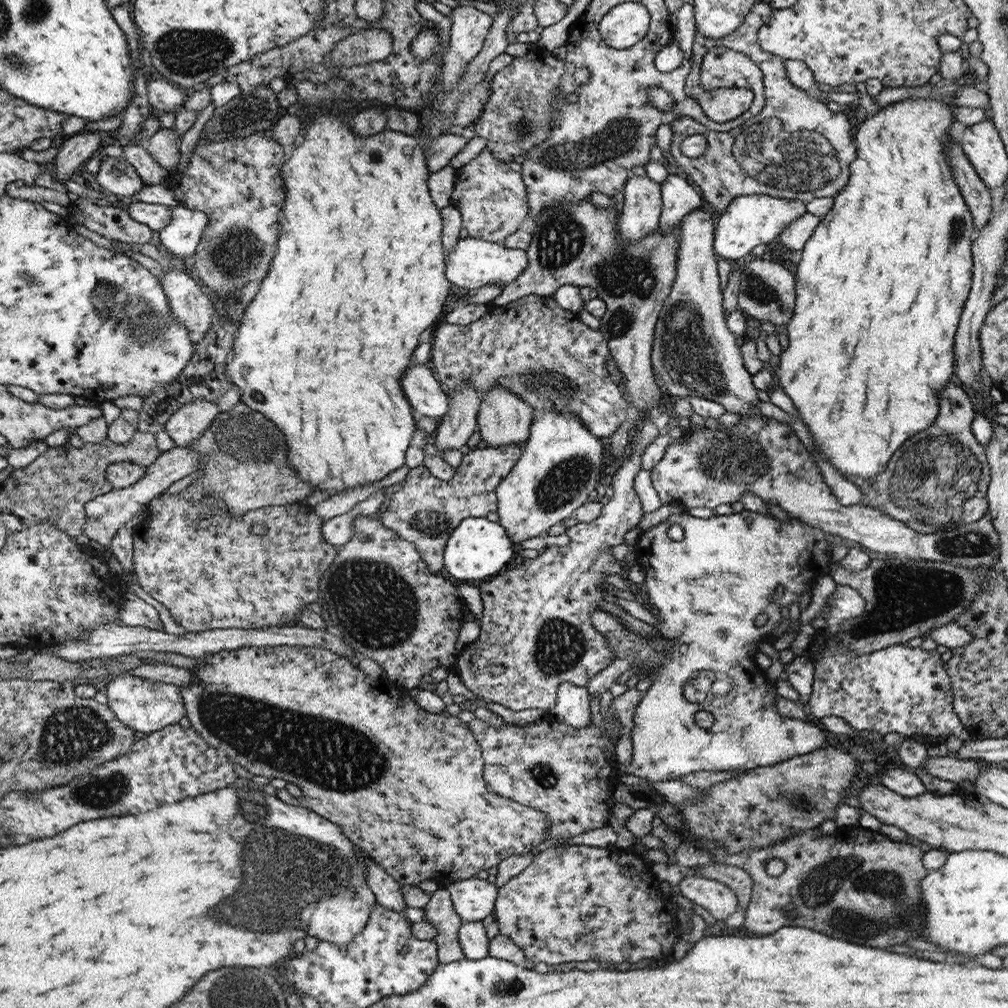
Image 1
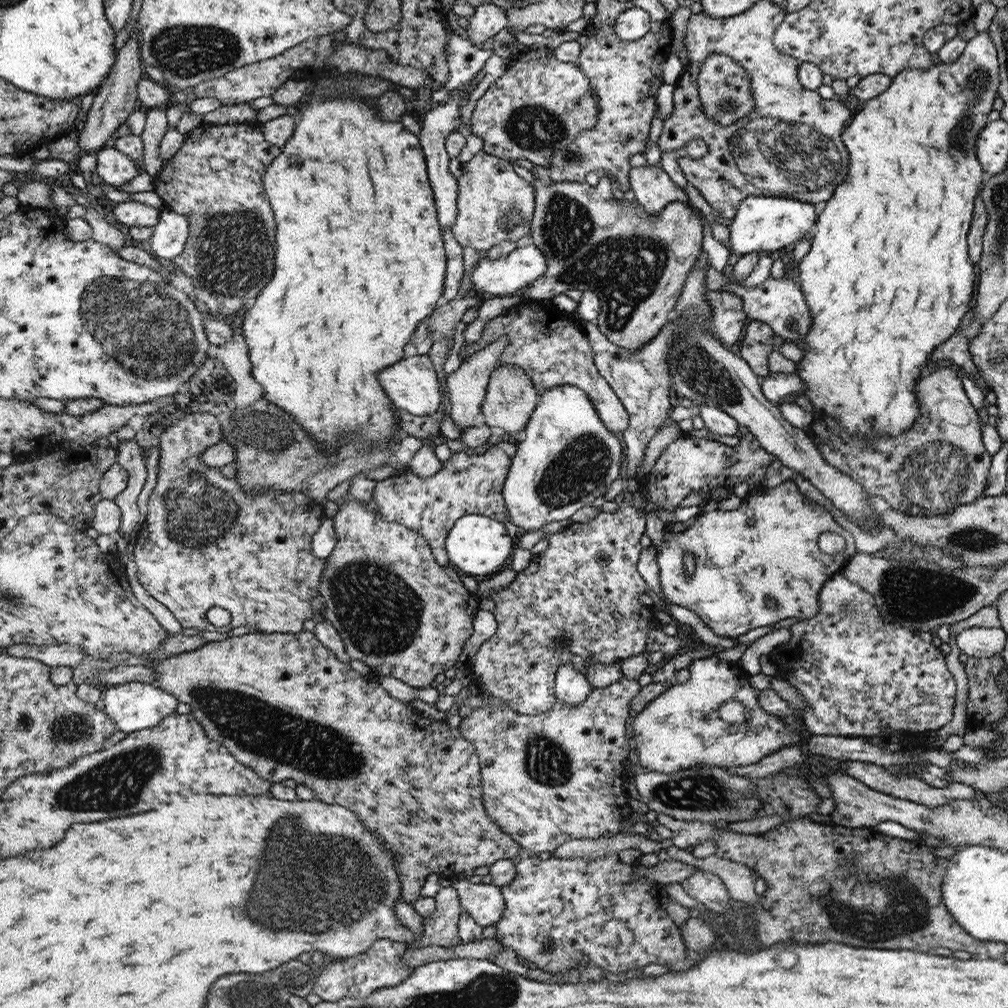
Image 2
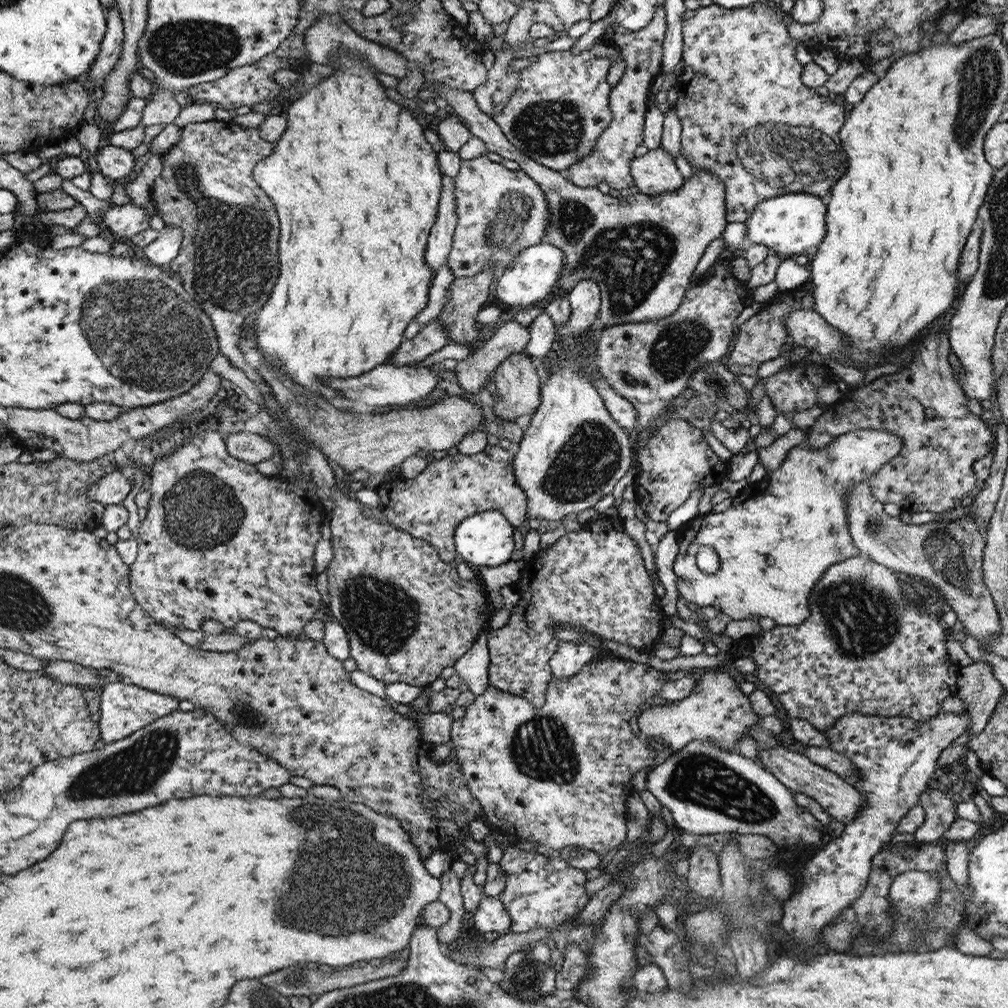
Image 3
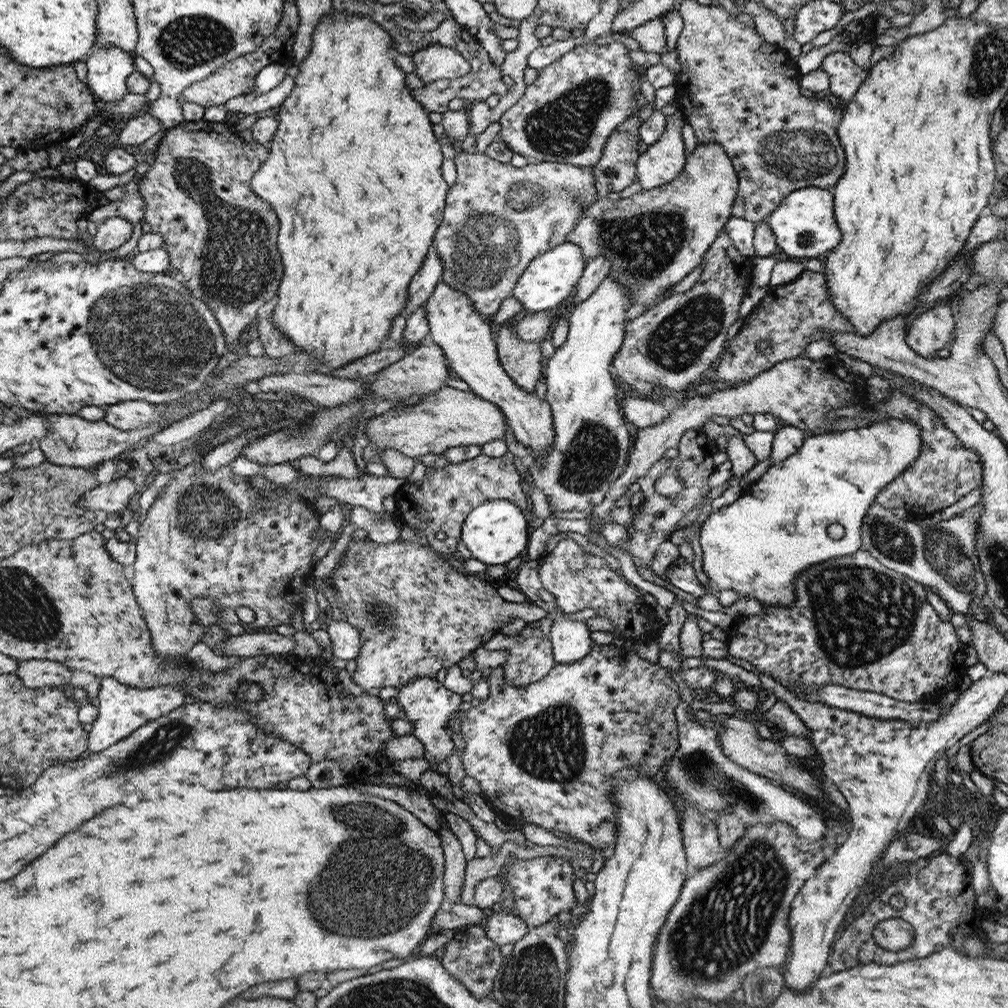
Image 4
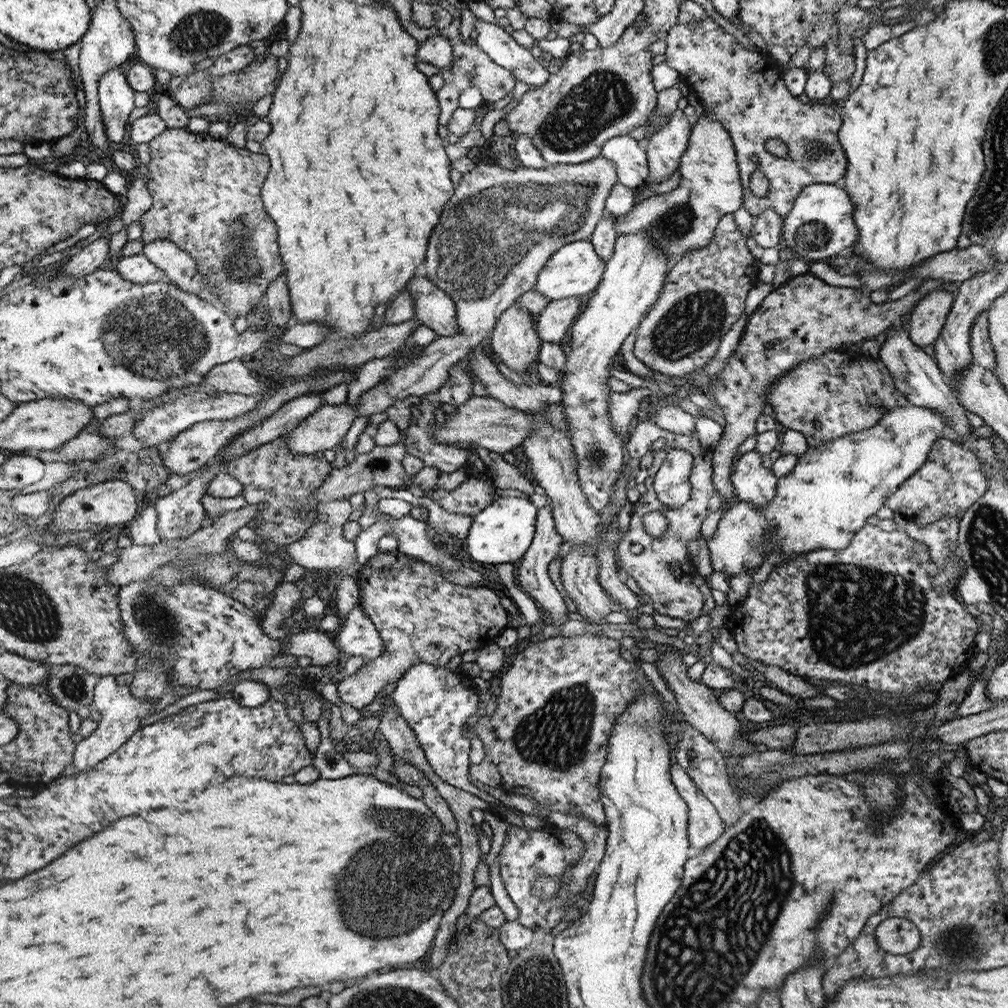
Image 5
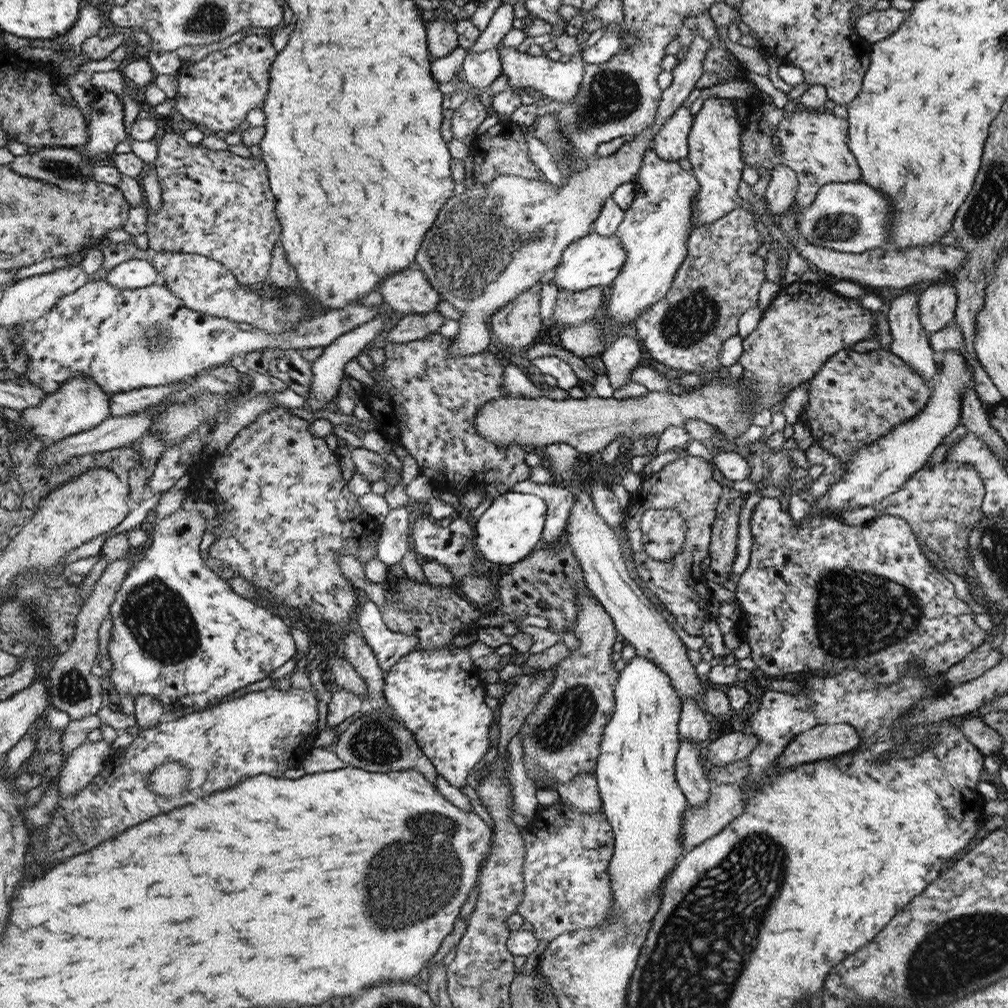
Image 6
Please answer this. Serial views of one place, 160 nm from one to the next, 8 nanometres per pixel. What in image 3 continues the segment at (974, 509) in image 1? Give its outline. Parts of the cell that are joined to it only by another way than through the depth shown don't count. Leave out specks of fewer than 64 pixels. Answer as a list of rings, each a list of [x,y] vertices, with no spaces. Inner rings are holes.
[[[934,330],[916,344],[914,354],[917,355],[903,371],[892,373],[889,377],[877,378],[868,386],[863,385],[854,389],[851,399],[827,406],[824,413],[808,428],[809,439],[806,443],[810,448],[818,450],[833,444],[839,436],[855,430],[884,429],[896,433],[903,438],[903,449],[868,480],[871,493],[880,502],[898,505],[902,513],[942,513],[955,508],[977,487],[977,476],[973,467],[976,461],[994,450],[995,436],[992,425],[966,409],[964,403],[968,398],[957,382],[955,369],[948,362],[950,351],[951,344],[946,330]],[[926,408],[936,410],[936,415],[932,419],[926,418]]]

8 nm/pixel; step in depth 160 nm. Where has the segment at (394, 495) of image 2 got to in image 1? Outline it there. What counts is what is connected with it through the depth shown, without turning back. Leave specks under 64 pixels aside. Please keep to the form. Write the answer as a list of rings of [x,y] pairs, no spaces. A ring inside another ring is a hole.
[[[504,445],[501,447],[488,447],[483,449],[474,448],[468,454],[462,455],[460,465],[455,468],[450,480],[440,480],[430,474],[424,466],[410,469],[406,478],[396,484],[388,492],[388,506],[381,514],[381,522],[387,528],[394,530],[402,540],[412,542],[416,550],[420,551],[422,560],[426,562],[428,572],[445,574],[444,551],[446,551],[448,540],[451,540],[452,532],[459,527],[459,524],[470,517],[486,517],[490,512],[494,512],[498,507],[499,484],[508,474],[512,467],[518,462],[523,450],[514,446]]]

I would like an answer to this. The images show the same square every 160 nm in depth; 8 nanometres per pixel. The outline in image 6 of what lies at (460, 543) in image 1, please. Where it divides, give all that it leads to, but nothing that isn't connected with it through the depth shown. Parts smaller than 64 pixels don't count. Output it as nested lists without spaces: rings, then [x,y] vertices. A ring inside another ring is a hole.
[[[506,491],[497,496],[484,513],[473,520],[477,552],[480,551],[485,560],[498,565],[512,566],[527,559],[540,546],[540,537],[546,528],[546,510],[544,500],[534,494]]]

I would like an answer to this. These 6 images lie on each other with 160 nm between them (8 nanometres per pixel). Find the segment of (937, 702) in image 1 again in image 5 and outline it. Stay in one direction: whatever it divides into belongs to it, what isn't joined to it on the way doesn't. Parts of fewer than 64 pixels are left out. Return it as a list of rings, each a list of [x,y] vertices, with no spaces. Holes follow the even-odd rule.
[[[895,514],[892,520],[896,523],[896,528],[892,532],[884,532],[878,526],[866,523],[863,528],[858,530],[858,533],[854,533],[854,538],[852,538],[848,548],[836,551],[822,549],[800,554],[792,560],[784,560],[777,564],[766,581],[760,584],[753,583],[750,586],[745,603],[736,606],[736,612],[740,612],[740,620],[735,616],[730,619],[731,626],[729,629],[734,634],[738,651],[749,660],[760,660],[768,666],[778,667],[800,677],[851,682],[882,693],[889,692],[897,695],[914,692],[918,684],[946,682],[948,679],[967,671],[969,661],[976,654],[975,636],[979,631],[976,623],[977,619],[968,613],[968,607],[960,604],[961,602],[954,591],[942,592],[942,590],[934,588],[933,581],[936,581],[937,575],[942,575],[942,571],[935,563],[931,562],[929,547],[908,536],[908,533],[904,530],[904,526],[909,523],[906,517]]]

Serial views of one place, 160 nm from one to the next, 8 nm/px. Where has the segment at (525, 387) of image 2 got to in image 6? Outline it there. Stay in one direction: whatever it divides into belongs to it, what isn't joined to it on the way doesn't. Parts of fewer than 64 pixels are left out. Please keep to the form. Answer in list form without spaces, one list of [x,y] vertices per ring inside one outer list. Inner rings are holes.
[[[538,281],[533,287],[519,292],[516,298],[493,314],[492,332],[500,343],[510,348],[526,350],[526,346],[536,342],[542,330],[540,299],[544,287]]]

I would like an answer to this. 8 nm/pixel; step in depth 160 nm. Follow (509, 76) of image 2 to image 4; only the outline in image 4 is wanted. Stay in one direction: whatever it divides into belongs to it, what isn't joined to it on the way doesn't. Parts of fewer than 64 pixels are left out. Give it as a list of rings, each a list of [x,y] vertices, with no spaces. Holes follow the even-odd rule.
[[[617,41],[603,46],[577,45],[560,60],[530,73],[524,95],[500,118],[498,139],[504,141],[514,153],[527,156],[533,162],[594,166],[601,159],[612,133],[634,115],[634,110],[640,107],[643,100],[641,78],[632,68],[634,61],[628,51]]]

